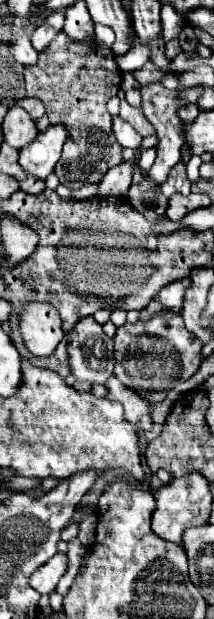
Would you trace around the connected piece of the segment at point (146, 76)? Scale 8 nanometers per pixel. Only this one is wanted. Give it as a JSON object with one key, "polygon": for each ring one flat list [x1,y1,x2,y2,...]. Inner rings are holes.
{"polygon":[[148,61,141,69,135,71,133,75,136,81,143,86,144,84,160,81,162,77,168,74,160,72,160,70,154,68,152,62]]}

